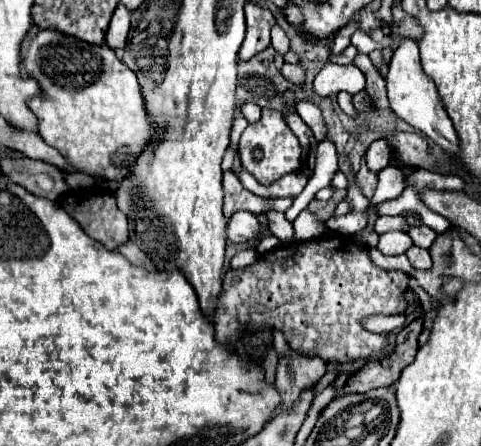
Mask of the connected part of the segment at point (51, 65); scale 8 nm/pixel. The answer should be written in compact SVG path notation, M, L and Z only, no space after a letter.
M34 27L30 37L26 37L26 45L22 45L22 63L26 73L34 73L42 85L42 97L30 99L30 109L38 117L38 135L58 149L66 163L76 171L102 177L106 181L122 181L132 173L134 163L144 149L160 139L162 131L158 131L158 127L150 121L136 73L130 71L108 45L90 45L50 29L40 31Z

